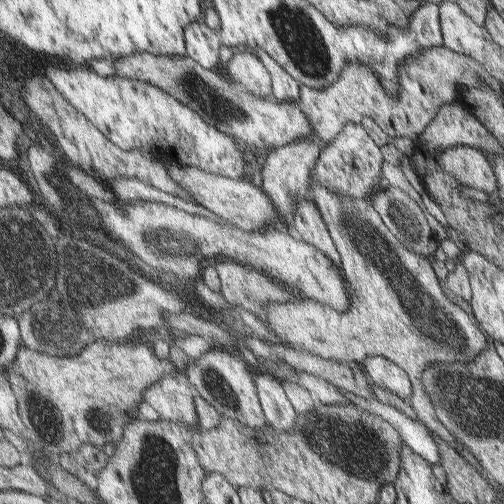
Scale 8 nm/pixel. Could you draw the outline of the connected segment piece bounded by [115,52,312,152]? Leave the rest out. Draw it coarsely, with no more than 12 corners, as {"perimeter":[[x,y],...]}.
{"perimeter":[[189,54],[117,74],[162,88],[251,151],[312,136],[301,102],[264,100]]}

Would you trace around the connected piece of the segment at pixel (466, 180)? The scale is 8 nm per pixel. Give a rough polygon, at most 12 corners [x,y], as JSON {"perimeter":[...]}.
{"perimeter":[[454,146],[442,166],[462,186],[495,199],[499,181],[480,149]]}

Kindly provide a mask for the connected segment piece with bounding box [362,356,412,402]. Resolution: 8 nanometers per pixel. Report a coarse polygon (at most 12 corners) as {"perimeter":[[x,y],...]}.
{"perimeter":[[373,356],[362,368],[372,382],[410,402],[412,384],[396,363]]}

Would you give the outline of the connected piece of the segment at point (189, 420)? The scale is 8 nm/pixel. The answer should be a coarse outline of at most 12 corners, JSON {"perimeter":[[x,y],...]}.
{"perimeter":[[172,373],[146,390],[164,420],[200,424],[192,386]]}

